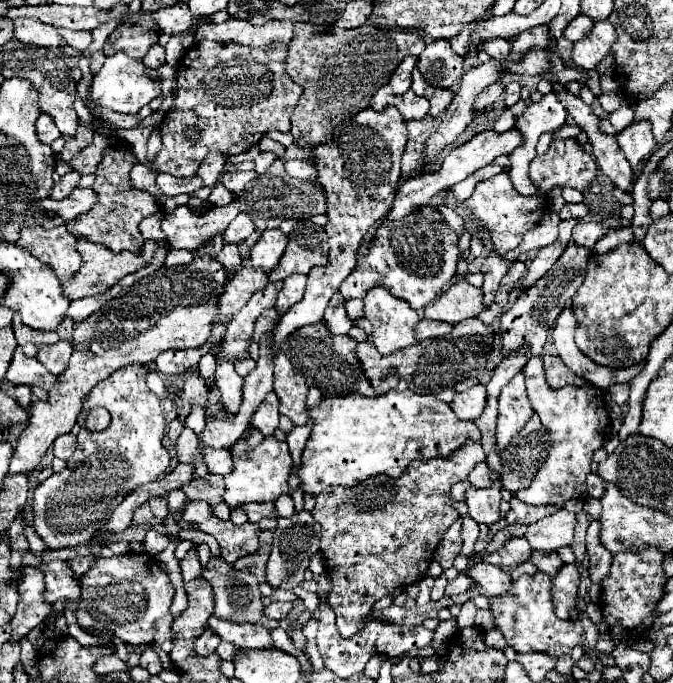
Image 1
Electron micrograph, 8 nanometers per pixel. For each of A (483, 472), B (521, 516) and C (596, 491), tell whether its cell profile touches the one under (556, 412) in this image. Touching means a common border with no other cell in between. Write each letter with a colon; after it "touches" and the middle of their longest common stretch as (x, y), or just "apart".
A: apart
B: touches (537, 505)
C: touches (585, 484)

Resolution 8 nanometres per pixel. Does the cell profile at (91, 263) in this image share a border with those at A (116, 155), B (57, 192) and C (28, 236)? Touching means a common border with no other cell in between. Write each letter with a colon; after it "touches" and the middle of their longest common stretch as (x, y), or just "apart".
A: touches (110, 249)
B: apart
C: touches (81, 261)

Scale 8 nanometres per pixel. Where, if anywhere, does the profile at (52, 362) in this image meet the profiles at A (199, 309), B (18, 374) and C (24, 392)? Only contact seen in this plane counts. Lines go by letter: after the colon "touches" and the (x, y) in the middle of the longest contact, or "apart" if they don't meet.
A: touches (68, 361)
B: touches (45, 367)
C: apart

